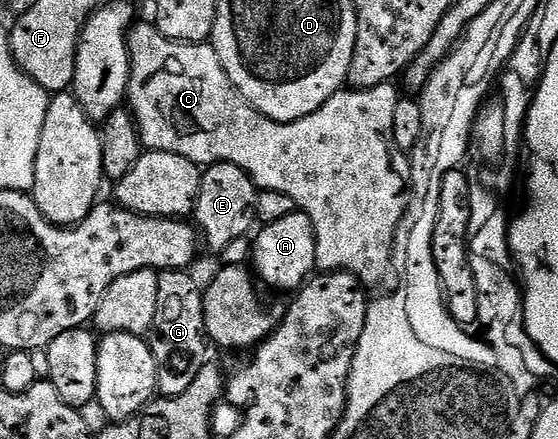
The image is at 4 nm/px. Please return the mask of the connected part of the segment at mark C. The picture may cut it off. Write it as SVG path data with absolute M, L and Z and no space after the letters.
M137 23L129 31L129 58L131 59L131 79L129 80L127 105L137 121L141 143L146 150L155 153L178 153L183 155L183 159L195 162L198 167L208 167L217 165L220 161L230 161L232 165L239 167L256 183L258 190L270 189L271 191L283 191L283 195L291 195L291 199L295 199L298 210L309 216L315 227L318 270L354 273L362 283L369 287L379 284L385 276L390 275L396 231L404 213L408 210L412 187L410 158L401 152L399 143L395 143L395 107L399 100L396 84L380 85L374 89L345 87L331 99L327 99L327 103L323 107L319 107L319 111L315 111L303 119L273 121L270 117L264 117L258 109L251 108L241 98L241 92L231 83L227 71L223 71L223 63L219 63L219 55L213 50L212 44L187 45L184 41L172 41L159 32L156 24L141 25L141 23Z

